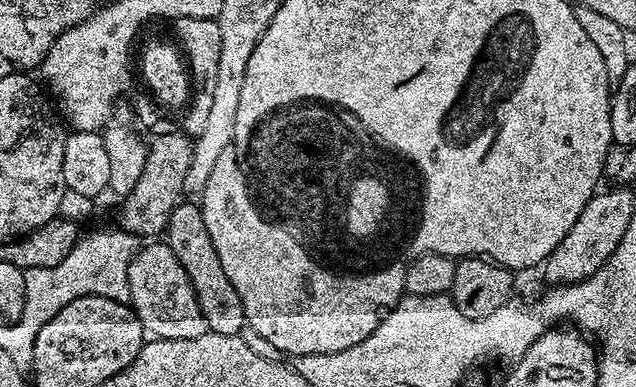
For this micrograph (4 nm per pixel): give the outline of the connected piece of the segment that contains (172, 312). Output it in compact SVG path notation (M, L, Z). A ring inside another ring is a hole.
M149 242L140 249L129 266L131 307L146 333L158 340L182 340L199 338L209 331L209 322L197 301L187 270L179 266L179 258L165 242Z

